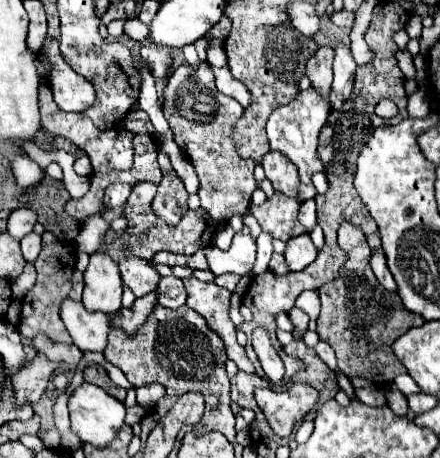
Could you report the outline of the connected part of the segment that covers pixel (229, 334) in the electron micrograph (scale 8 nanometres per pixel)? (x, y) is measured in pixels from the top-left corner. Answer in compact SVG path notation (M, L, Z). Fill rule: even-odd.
M194 277L184 279L184 287L188 291L186 305L196 309L206 319L210 329L222 337L228 359L234 361L238 365L238 369L254 373L252 361L248 359L244 347L240 347L236 341L236 325L228 317L232 293L228 289L218 287L214 281L204 283Z

